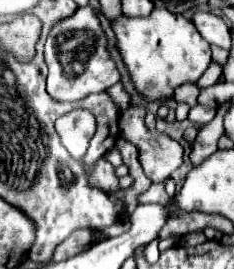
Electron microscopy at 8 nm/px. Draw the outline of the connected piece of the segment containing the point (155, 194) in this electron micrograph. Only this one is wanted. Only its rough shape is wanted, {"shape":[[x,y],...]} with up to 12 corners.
{"shape":[[165,182],[152,183],[139,204],[163,204],[171,208],[173,198],[165,192]]}

